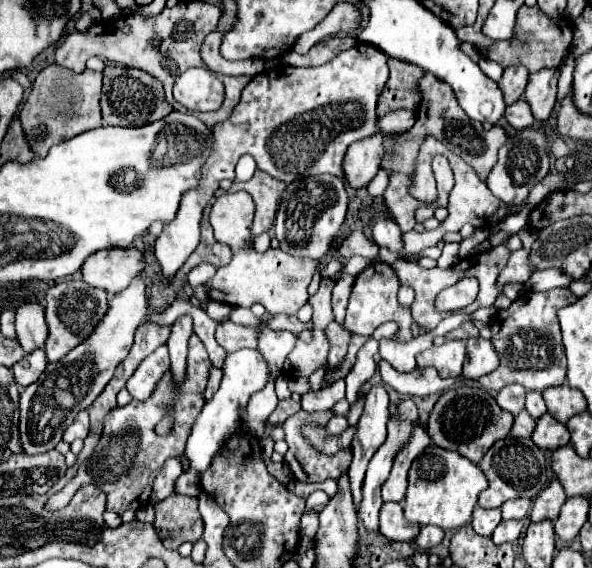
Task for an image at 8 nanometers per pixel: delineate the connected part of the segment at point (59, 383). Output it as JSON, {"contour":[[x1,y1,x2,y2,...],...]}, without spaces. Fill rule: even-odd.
{"contour":[[141,275,131,283,127,289,123,289,119,295,113,295,109,299,109,311,107,317,103,317,103,323,99,323,99,329,91,333,83,345,77,345,63,361,47,365,43,377,39,377,35,383,25,387,21,393,21,423,19,423,19,439,21,447,27,455,37,455,37,453,47,453,51,451,63,437,63,431,71,425,73,417,81,411,87,409,105,389,105,385,111,381,115,367,127,357,131,345,133,345,133,333,139,327,141,321,155,321,155,323,165,323,171,325,179,315,191,315,195,319,195,335,203,342,213,367,223,367,226,358,225,349,221,349,215,341,215,323,211,317,207,317,205,311,193,307,189,301,179,299,177,311,149,311,147,309,147,293,145,293,145,283,141,281]]}

